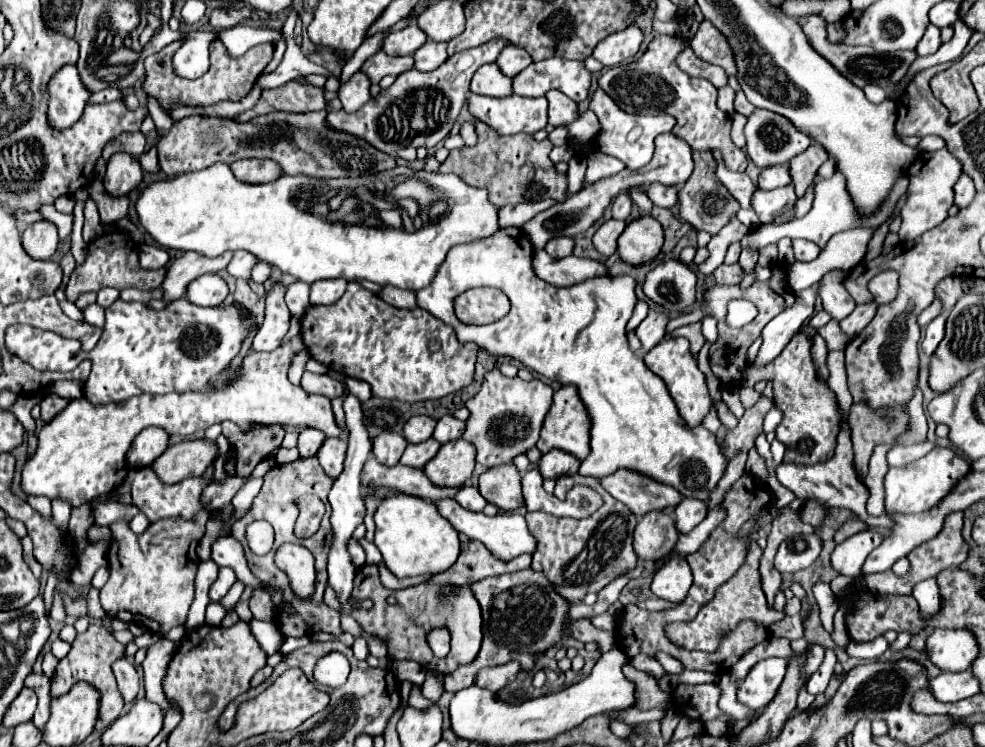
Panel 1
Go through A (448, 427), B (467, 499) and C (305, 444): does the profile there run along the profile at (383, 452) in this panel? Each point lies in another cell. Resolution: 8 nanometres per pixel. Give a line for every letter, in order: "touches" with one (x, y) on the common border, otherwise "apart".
A: apart
B: apart
C: apart

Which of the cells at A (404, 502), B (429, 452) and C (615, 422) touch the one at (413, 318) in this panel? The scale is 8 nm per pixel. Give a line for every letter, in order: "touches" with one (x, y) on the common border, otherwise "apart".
A: apart
B: apart
C: touches (449, 325)

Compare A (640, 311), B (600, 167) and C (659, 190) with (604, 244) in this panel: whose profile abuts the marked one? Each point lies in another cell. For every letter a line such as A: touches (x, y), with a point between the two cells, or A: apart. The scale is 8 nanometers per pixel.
A: apart
B: apart
C: apart

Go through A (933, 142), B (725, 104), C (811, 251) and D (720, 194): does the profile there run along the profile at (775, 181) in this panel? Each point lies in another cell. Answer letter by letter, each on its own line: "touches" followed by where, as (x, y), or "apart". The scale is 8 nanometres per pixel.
A: apart
B: apart
C: apart
D: apart

